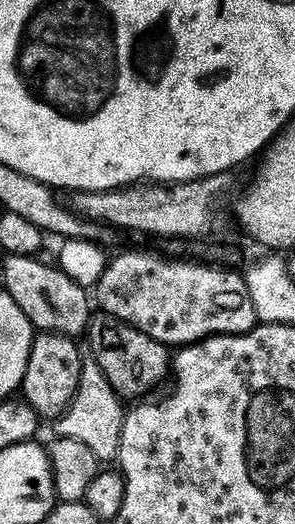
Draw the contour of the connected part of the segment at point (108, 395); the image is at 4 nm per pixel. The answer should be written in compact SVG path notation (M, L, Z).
M83 355L75 398L64 415L53 423L53 433L56 436L77 438L89 446L102 462L113 461L117 454L118 442L121 440L121 426L124 421L125 411L121 404L121 397L110 386L110 382L106 381L106 376L92 356Z

